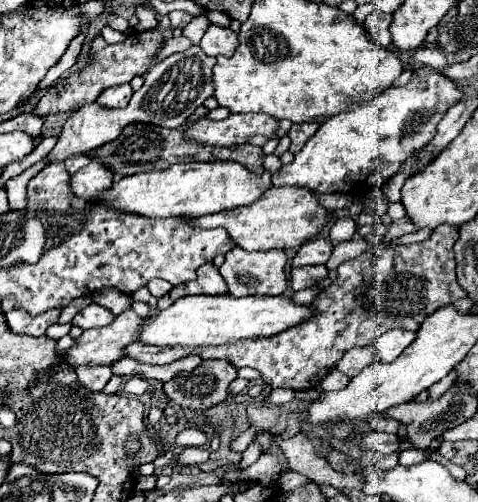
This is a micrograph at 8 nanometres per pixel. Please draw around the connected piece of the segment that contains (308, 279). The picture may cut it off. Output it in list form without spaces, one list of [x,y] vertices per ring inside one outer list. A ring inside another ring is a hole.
[[[307,265],[307,267],[293,267],[291,269],[291,287],[293,291],[313,287],[317,281],[327,277],[327,267],[325,265]]]

